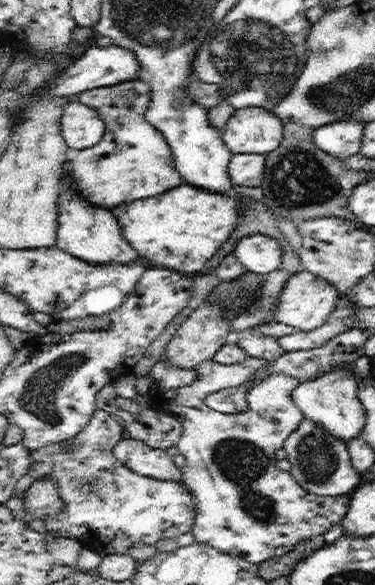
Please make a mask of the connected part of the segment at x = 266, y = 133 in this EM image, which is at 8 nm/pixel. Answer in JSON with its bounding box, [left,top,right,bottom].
[222,106,286,155]

